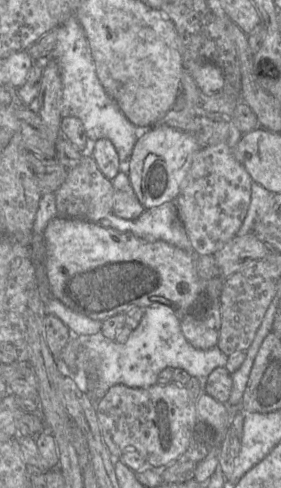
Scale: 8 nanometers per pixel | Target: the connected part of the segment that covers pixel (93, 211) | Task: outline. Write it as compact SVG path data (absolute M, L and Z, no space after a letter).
M88 148L88 152L83 152L82 158L76 166L66 169L68 170L67 177L55 192L56 208L60 216L97 223L112 213L112 181L99 170L91 156L91 148Z

